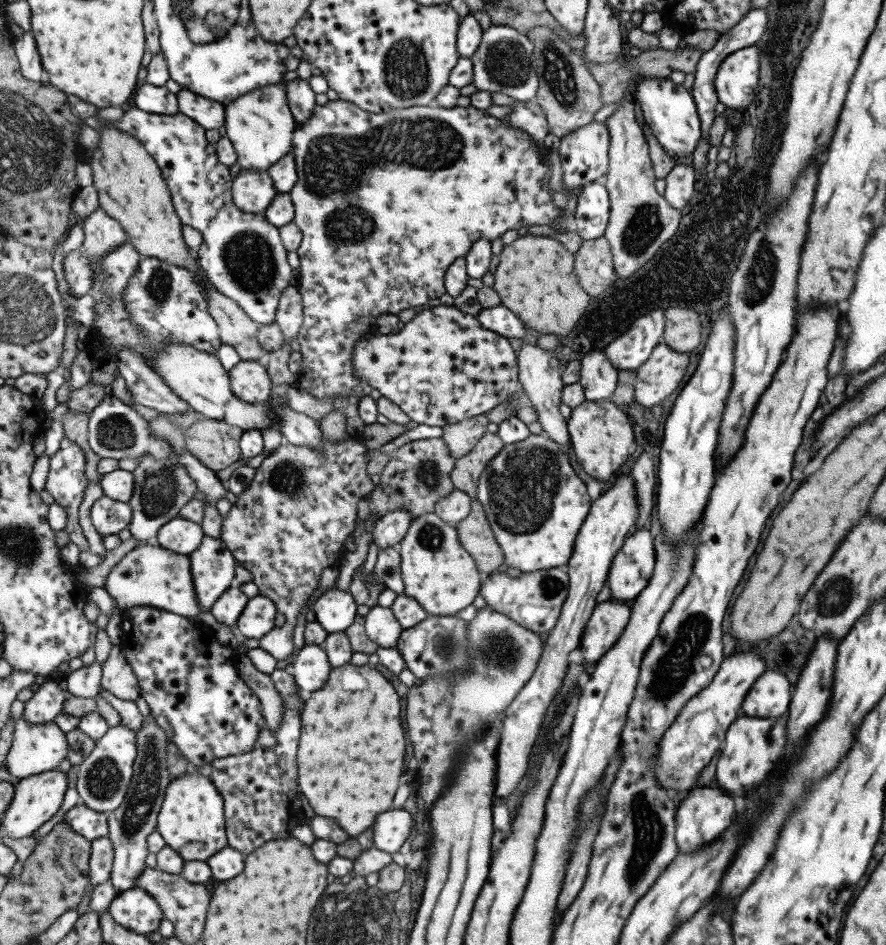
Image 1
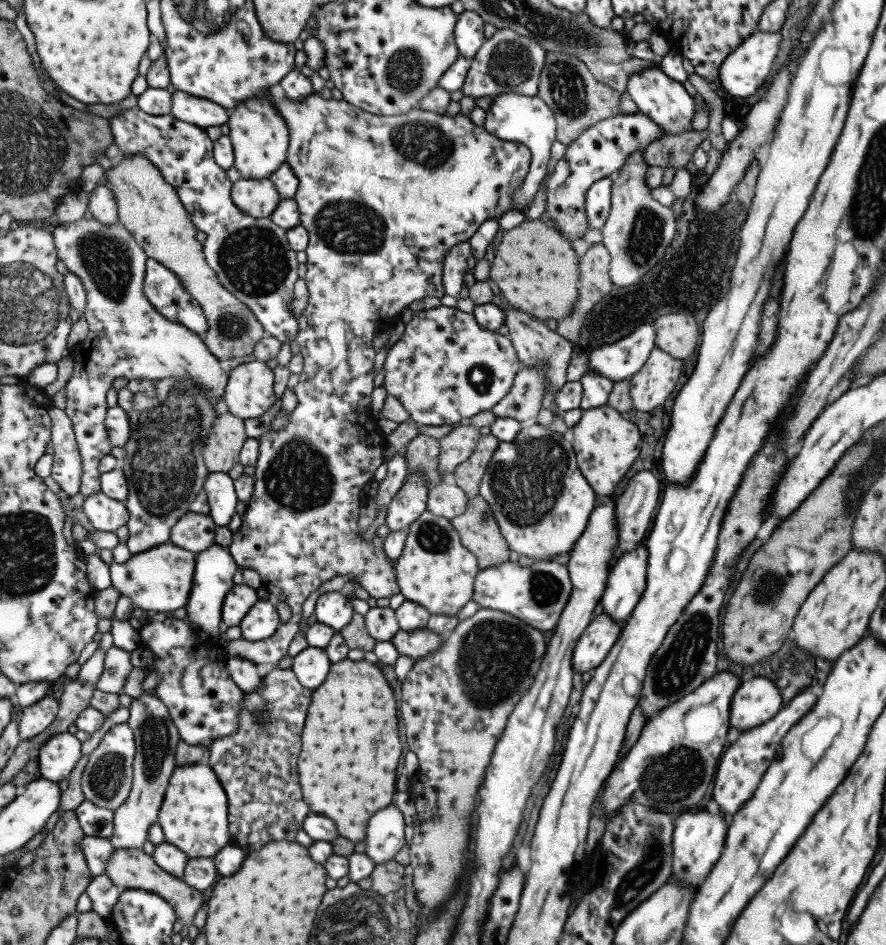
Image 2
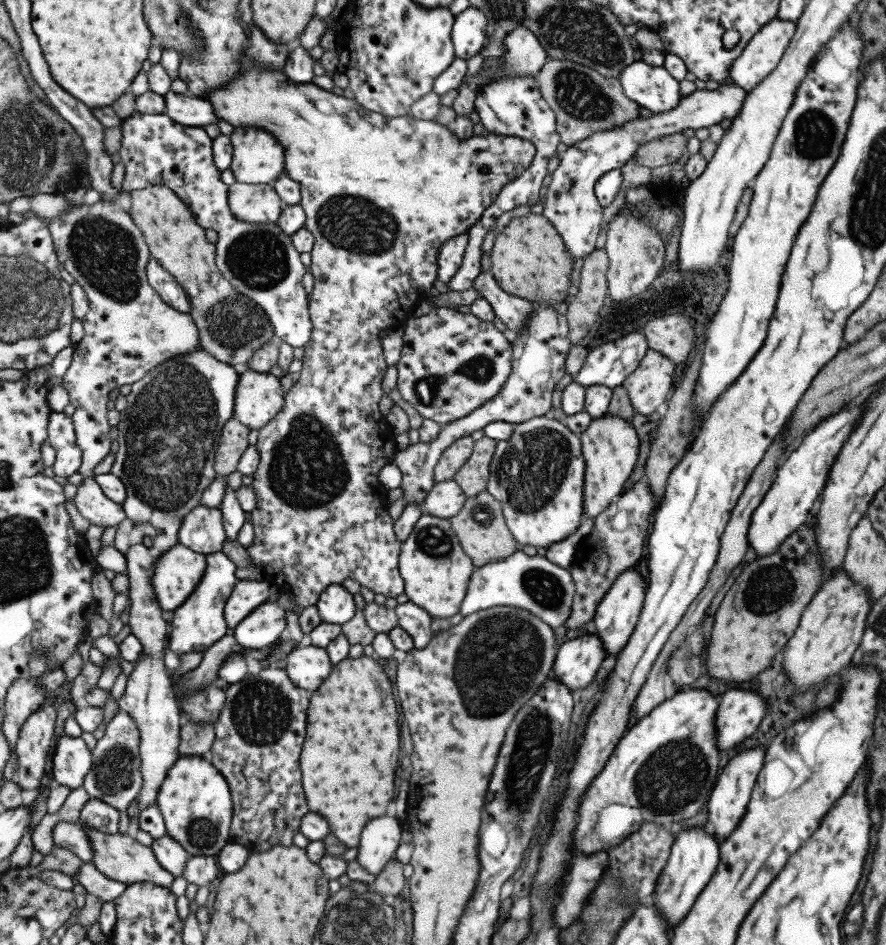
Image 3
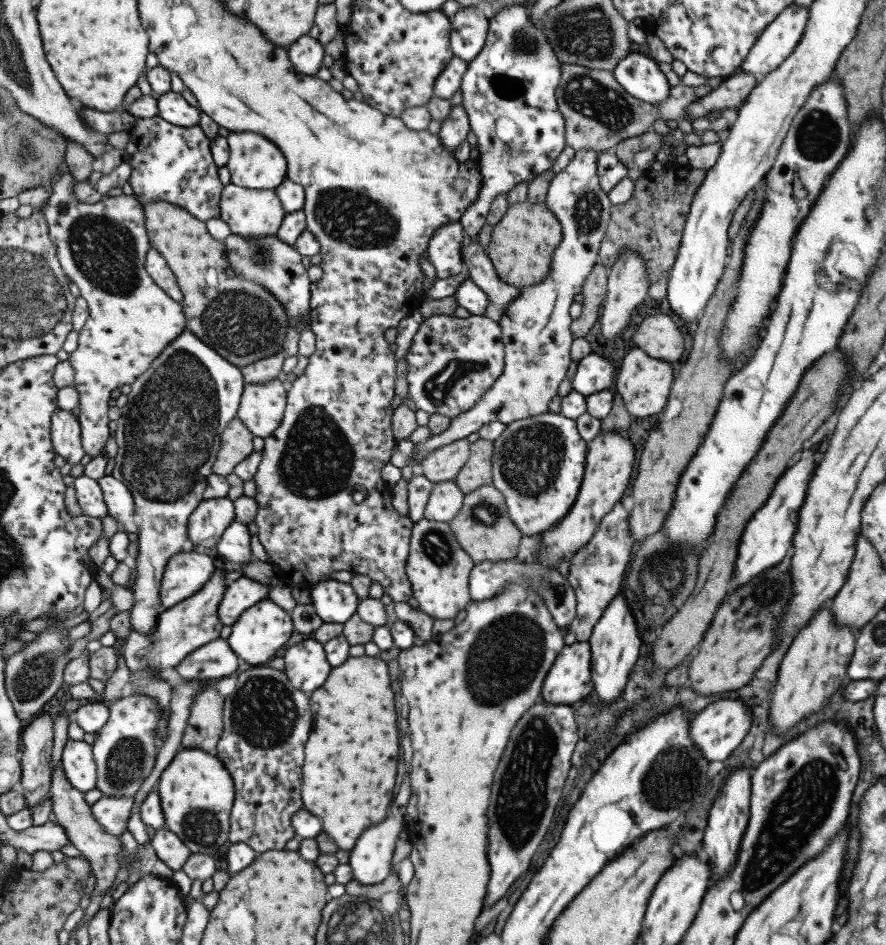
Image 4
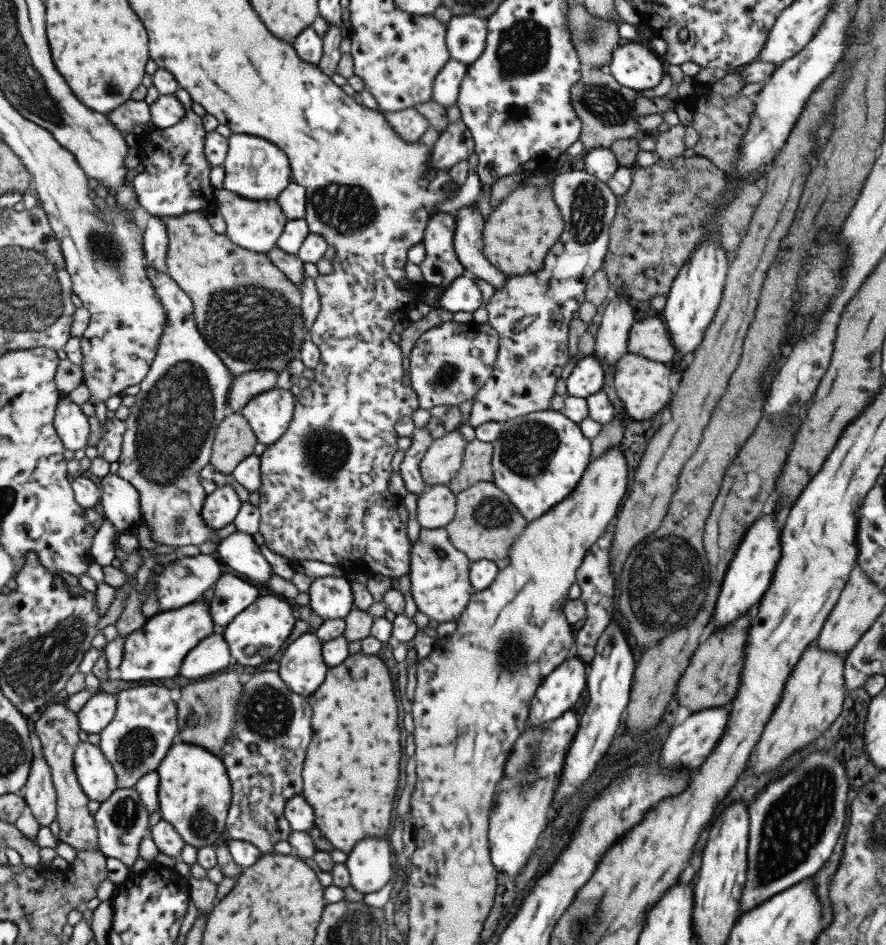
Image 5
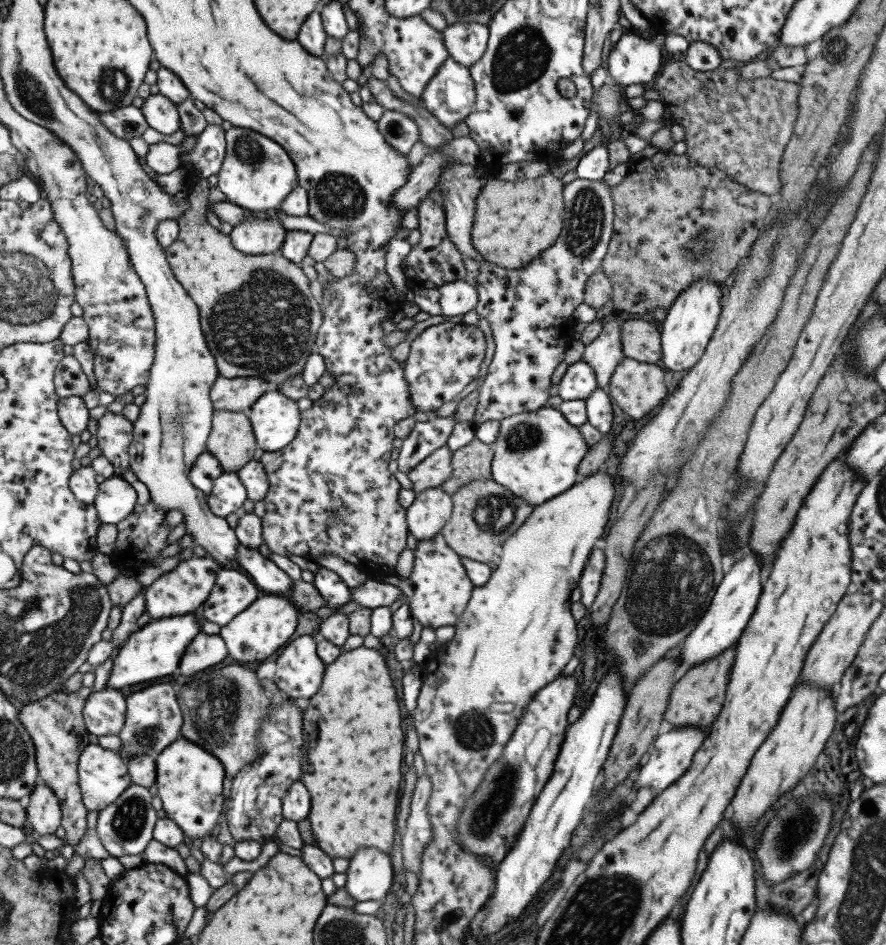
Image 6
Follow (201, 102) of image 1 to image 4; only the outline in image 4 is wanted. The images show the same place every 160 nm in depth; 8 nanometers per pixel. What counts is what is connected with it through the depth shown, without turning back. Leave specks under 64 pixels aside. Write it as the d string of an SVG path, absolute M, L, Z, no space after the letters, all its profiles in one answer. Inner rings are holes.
M172 91L158 99L160 115L175 127L197 127L202 110L191 106L180 93Z

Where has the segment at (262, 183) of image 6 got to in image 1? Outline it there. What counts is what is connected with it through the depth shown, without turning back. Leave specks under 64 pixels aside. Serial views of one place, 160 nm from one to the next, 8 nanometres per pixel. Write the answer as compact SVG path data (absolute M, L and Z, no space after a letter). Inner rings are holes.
M297 70L289 71L282 81L247 93L226 108L226 132L236 148L241 170L268 172L269 168L291 153L299 122L291 111L285 87L298 76Z

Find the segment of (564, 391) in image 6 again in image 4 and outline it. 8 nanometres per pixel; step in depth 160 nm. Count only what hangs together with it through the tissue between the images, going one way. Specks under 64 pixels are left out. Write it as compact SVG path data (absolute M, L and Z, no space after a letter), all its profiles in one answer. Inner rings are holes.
M591 352L578 360L570 385L575 392L589 396L605 389L612 389L613 376L615 367L609 359Z

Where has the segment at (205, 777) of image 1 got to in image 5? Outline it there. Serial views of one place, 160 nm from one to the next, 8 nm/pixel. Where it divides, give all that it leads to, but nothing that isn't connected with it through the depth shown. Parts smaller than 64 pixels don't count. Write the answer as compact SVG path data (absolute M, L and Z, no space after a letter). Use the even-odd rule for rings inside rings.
M177 741L156 771L160 776L161 820L174 824L187 844L197 849L215 846L227 828L229 808L234 798L224 760L206 748Z

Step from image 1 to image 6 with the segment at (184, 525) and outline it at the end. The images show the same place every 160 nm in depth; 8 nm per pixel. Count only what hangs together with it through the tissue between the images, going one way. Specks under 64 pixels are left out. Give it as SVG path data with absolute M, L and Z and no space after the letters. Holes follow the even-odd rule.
M224 472L214 482L214 490L208 496L211 511L220 518L241 513L243 504L249 500L248 490L238 472Z

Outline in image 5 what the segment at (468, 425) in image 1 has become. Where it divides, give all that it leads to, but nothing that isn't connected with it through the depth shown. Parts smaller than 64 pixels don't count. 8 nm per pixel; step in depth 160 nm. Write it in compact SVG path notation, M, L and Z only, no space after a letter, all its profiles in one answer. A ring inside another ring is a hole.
M471 400L456 404L461 412L459 424L439 439L433 439L421 457L418 469L427 487L445 485L460 467L466 440L459 434L461 425L467 422L472 405Z

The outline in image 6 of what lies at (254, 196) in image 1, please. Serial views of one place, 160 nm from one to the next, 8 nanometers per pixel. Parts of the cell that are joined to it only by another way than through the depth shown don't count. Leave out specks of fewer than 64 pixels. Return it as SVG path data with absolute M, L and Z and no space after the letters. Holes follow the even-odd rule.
M277 211L253 212L252 219L243 219L229 233L235 248L248 255L280 253L287 228Z

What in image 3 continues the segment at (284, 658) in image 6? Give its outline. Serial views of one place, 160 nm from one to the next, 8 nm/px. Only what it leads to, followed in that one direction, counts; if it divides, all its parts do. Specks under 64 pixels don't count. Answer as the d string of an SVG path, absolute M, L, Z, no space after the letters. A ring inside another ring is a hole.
M318 645L295 648L287 657L287 672L301 688L316 691L334 670L329 652Z

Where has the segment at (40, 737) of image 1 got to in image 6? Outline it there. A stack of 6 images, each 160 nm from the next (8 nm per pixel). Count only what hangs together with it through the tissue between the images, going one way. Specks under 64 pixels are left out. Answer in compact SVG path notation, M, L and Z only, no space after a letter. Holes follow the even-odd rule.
M90 744L82 752L79 763L80 787L88 810L101 812L113 804L134 784L130 775L130 768L120 753L105 749L103 746Z

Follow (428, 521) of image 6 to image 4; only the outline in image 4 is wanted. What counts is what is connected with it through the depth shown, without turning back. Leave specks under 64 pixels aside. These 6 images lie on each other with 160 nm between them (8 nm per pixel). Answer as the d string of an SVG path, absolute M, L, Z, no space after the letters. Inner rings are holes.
M454 481L432 483L422 519L449 523L461 509L464 494Z

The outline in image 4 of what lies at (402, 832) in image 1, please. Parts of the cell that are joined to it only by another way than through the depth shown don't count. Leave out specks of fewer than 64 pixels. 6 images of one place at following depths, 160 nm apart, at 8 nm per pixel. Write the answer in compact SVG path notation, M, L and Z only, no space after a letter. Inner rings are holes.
M405 772L402 776L400 789L395 797L395 808L391 808L389 816L383 819L381 823L373 824L371 828L367 828L365 834L358 838L355 848L350 852L349 864L353 867L354 880L357 882L361 884L377 884L389 874L389 866L391 866L389 860L393 856L395 840L397 840L399 830L401 830L401 822L403 822L406 813L410 789L408 773Z

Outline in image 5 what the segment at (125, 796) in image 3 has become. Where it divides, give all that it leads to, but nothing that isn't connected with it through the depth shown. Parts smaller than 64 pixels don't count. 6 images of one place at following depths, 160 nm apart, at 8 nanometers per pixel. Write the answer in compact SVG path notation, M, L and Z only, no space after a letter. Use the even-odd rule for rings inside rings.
M141 685L117 694L118 710L109 727L100 734L100 747L107 760L112 762L118 776L119 789L135 787L148 772L153 772L166 758L170 748L179 739L178 703L171 698L171 689L165 686Z

